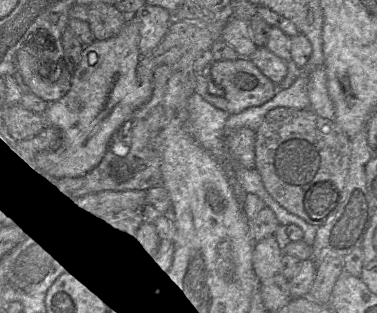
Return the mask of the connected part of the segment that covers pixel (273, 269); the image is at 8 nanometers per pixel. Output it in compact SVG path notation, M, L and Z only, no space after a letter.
M274 235L254 243L253 268L260 281L281 273L283 250Z

